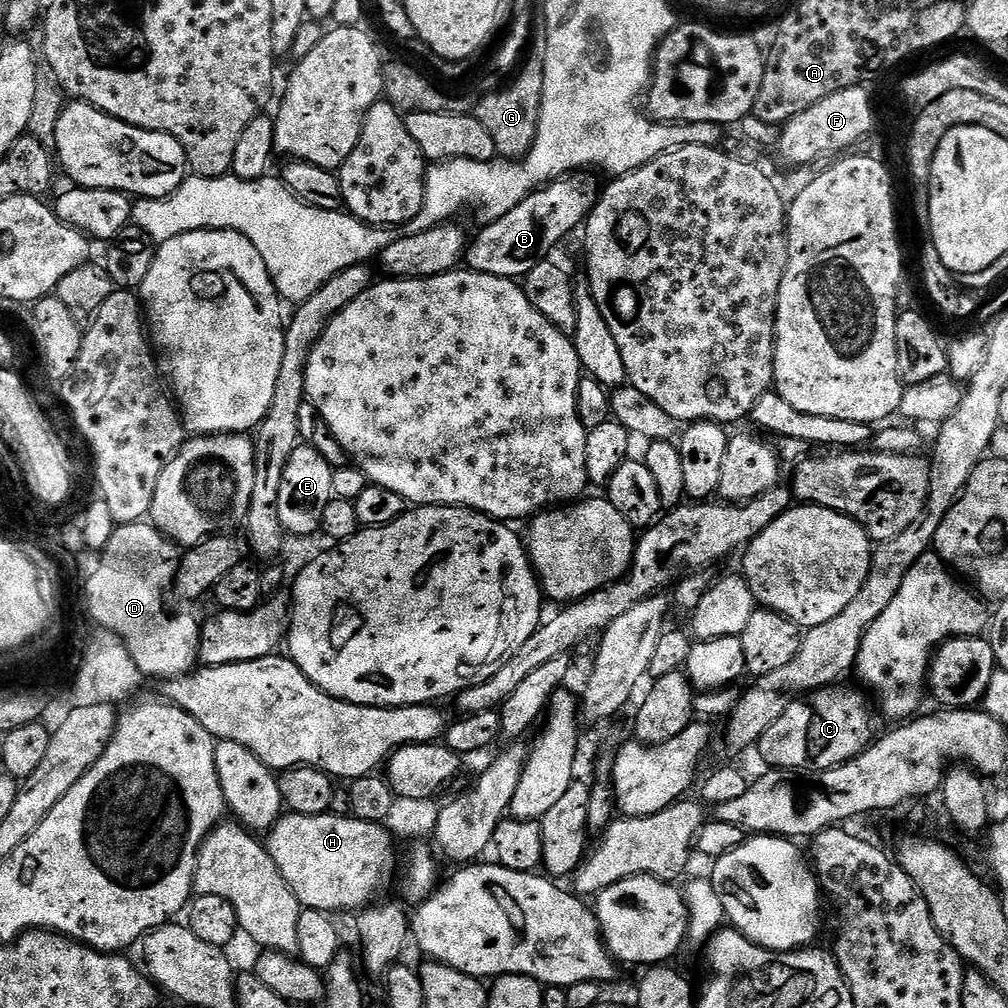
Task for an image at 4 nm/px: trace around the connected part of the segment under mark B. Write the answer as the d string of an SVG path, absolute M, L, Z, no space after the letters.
M577 170L567 176L561 176L559 180L551 181L531 192L522 202L518 202L518 206L514 206L514 210L510 210L510 214L506 214L497 220L487 221L483 225L477 236L471 237L470 243L466 249L466 264L473 272L481 272L482 274L490 274L498 278L506 278L507 280L516 280L530 274L530 270L534 270L534 266L541 264L543 260L549 259L553 255L552 251L559 246L560 240L564 240L572 231L579 229L592 213L593 206L596 205L602 191L601 177L593 174L588 170Z

